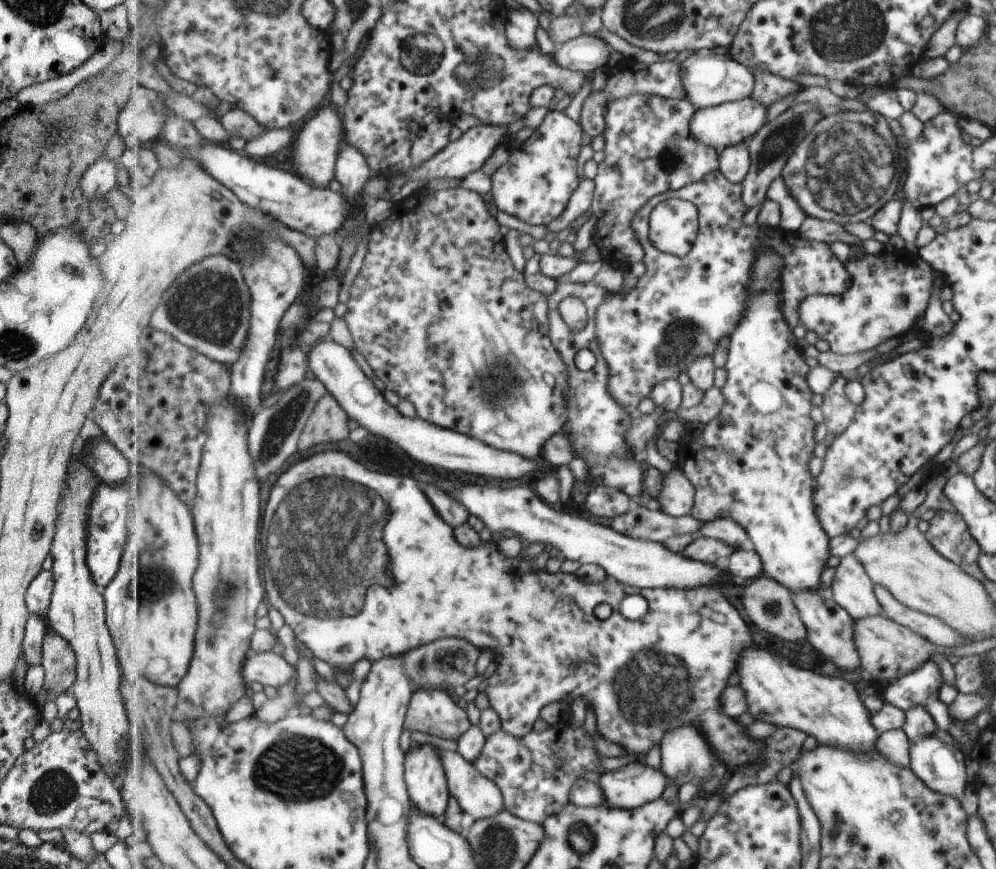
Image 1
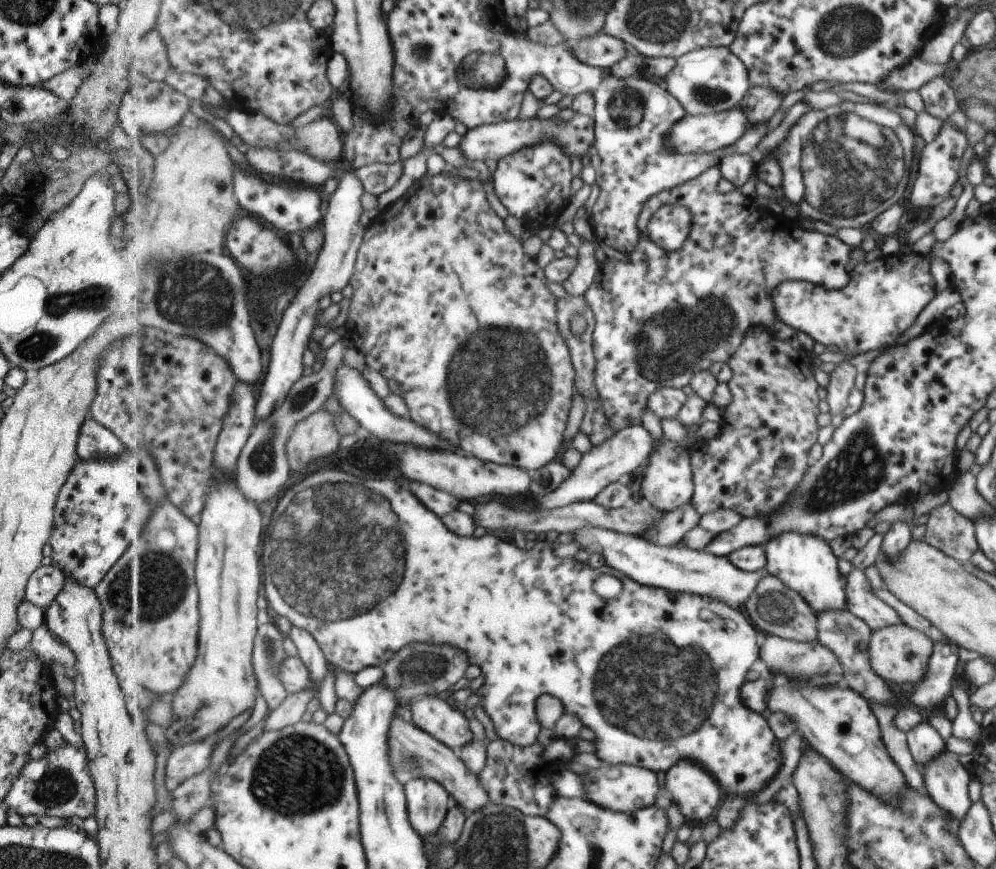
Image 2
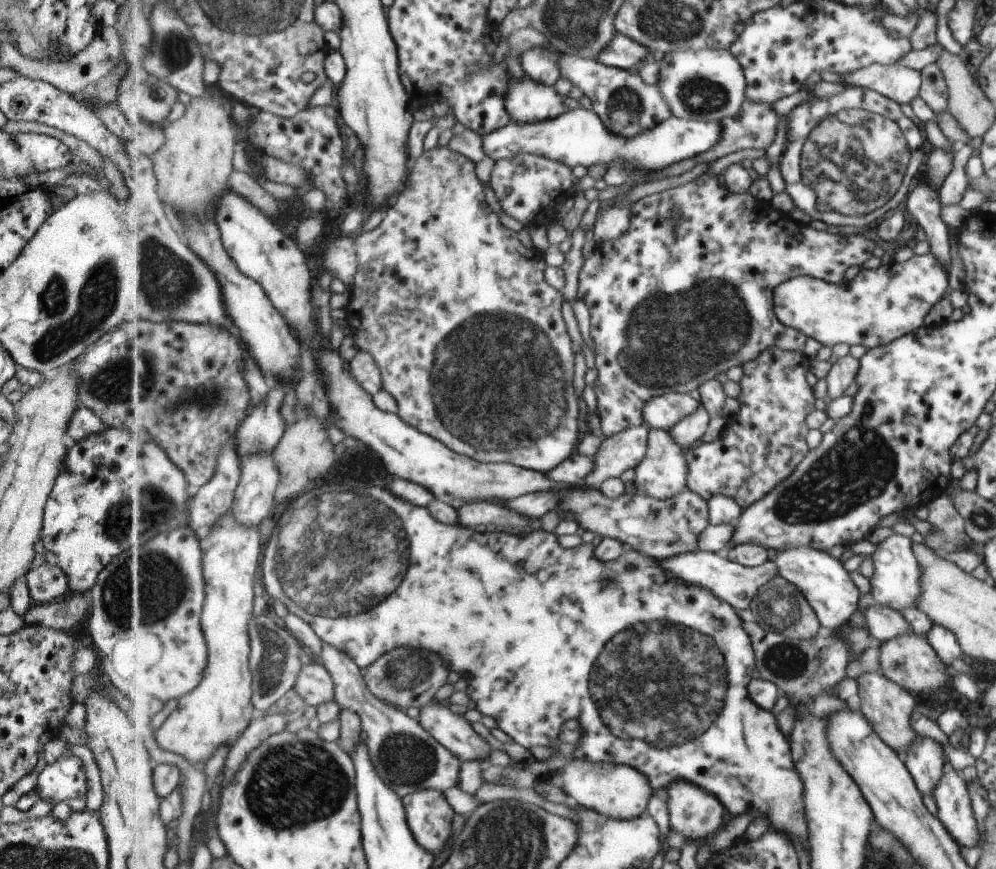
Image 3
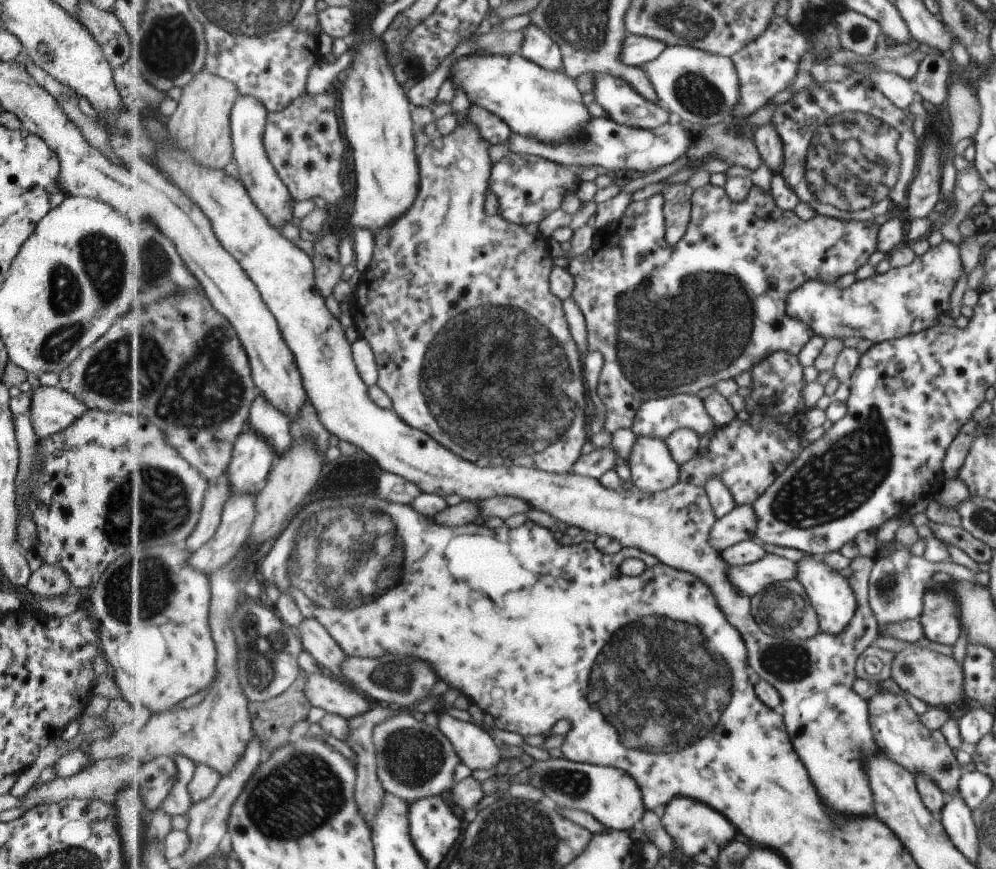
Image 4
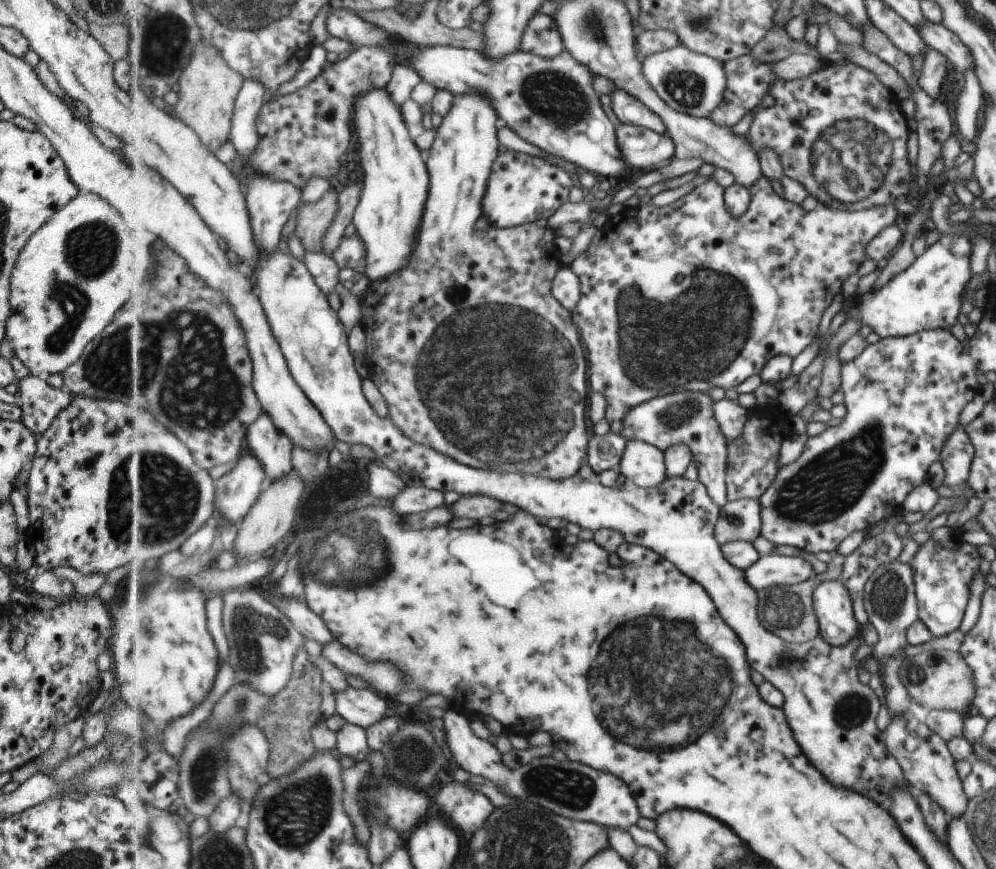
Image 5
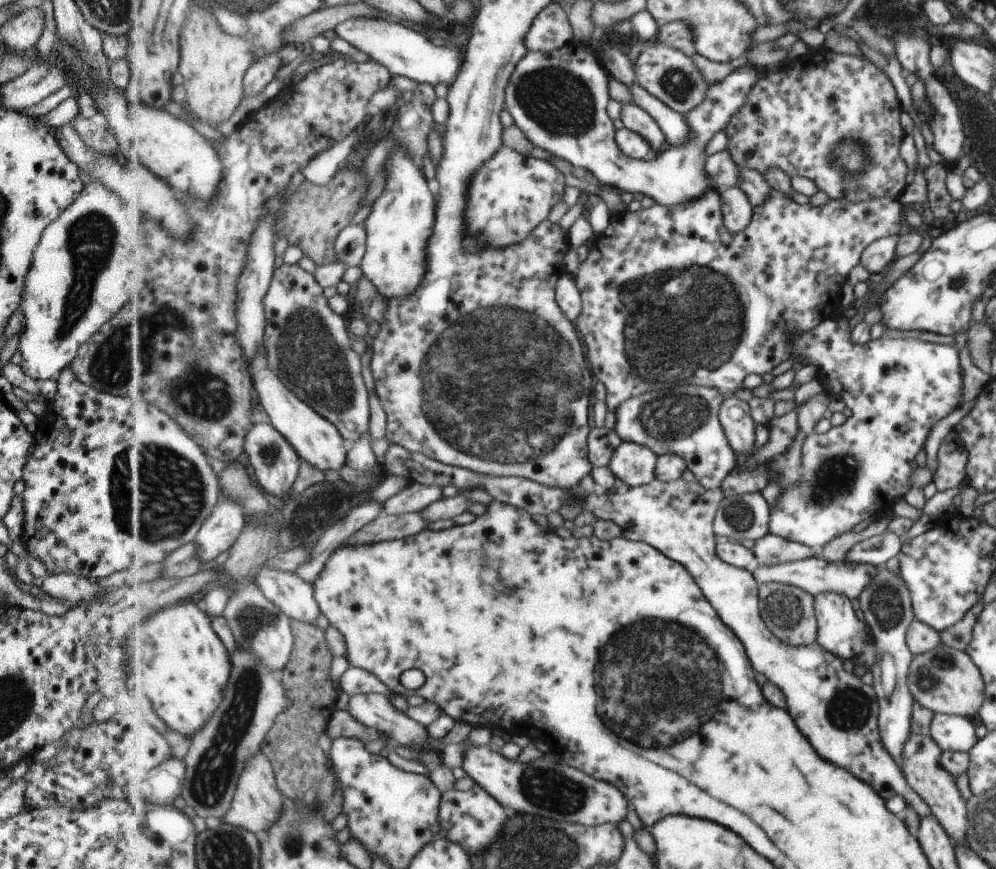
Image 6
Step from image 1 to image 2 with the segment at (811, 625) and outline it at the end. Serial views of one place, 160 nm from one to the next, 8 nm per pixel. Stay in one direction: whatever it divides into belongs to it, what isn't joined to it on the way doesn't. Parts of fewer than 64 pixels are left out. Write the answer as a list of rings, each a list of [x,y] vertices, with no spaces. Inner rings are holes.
[[[846,609],[823,610],[815,613],[818,624],[818,636],[816,640],[823,648],[834,653],[839,666],[841,666],[842,682],[846,687],[854,690],[866,702],[888,705],[893,700],[893,692],[889,686],[873,673],[871,670],[867,654],[867,642],[869,642],[870,631],[861,621],[852,616]]]

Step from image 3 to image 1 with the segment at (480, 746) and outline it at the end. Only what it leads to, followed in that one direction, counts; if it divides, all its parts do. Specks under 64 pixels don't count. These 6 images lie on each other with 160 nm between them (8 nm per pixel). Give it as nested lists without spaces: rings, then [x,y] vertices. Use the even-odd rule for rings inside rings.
[[[415,688],[414,695],[410,700],[410,707],[406,714],[406,724],[404,730],[410,732],[418,730],[426,732],[430,735],[435,735],[449,741],[457,741],[461,736],[465,735],[472,727],[469,722],[469,715],[461,706],[457,706],[457,702],[448,692],[448,689],[439,688]]]

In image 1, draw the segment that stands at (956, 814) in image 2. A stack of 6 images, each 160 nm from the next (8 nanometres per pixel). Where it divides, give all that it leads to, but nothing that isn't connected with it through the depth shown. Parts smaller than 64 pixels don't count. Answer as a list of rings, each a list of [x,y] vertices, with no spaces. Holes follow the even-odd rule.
[[[926,737],[908,748],[908,768],[928,789],[940,795],[959,798],[965,790],[965,764],[960,750]]]

